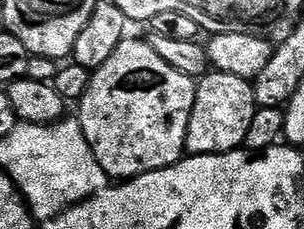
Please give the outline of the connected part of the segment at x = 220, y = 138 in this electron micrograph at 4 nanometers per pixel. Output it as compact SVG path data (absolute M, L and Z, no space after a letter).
M218 72L198 79L193 112L189 116L186 153L224 154L240 149L247 141L256 109L255 88L248 79Z

